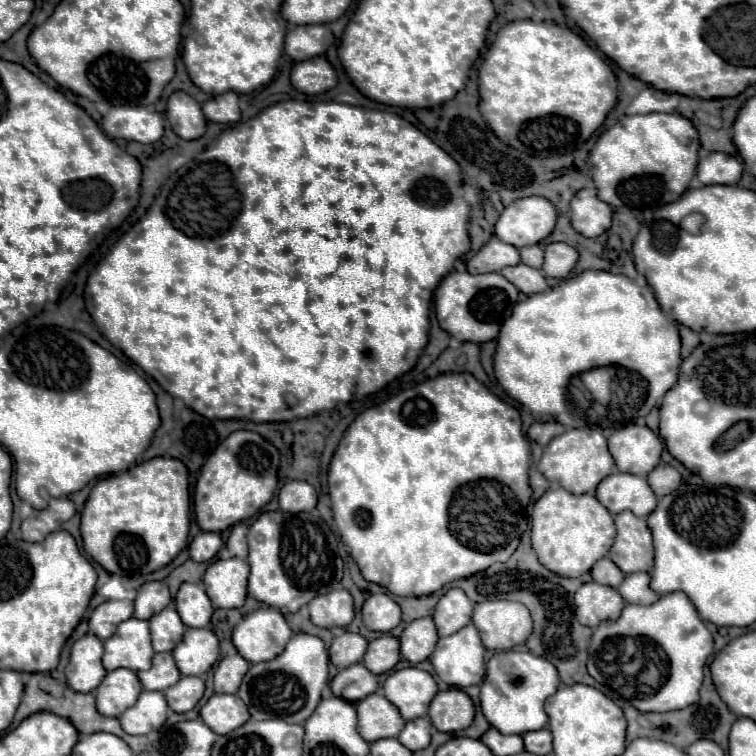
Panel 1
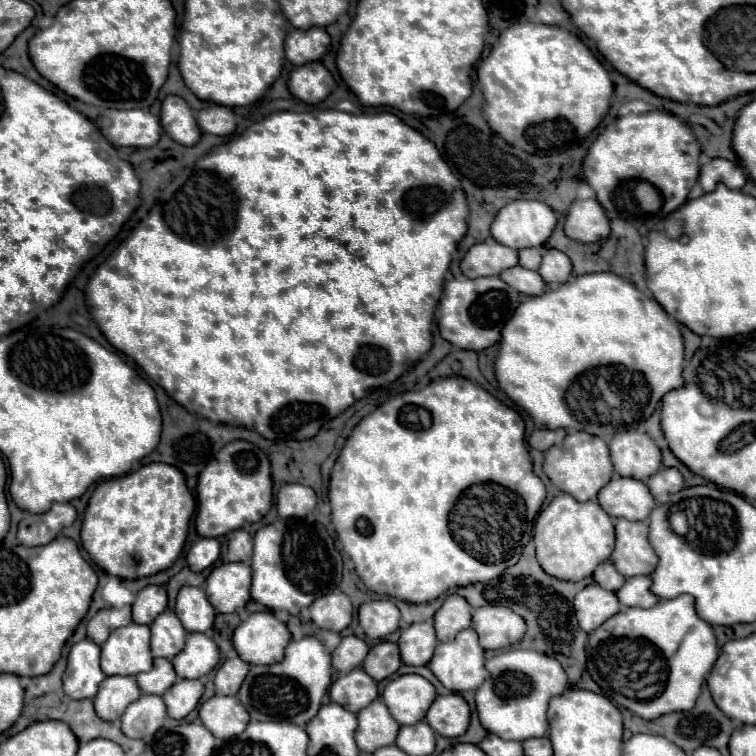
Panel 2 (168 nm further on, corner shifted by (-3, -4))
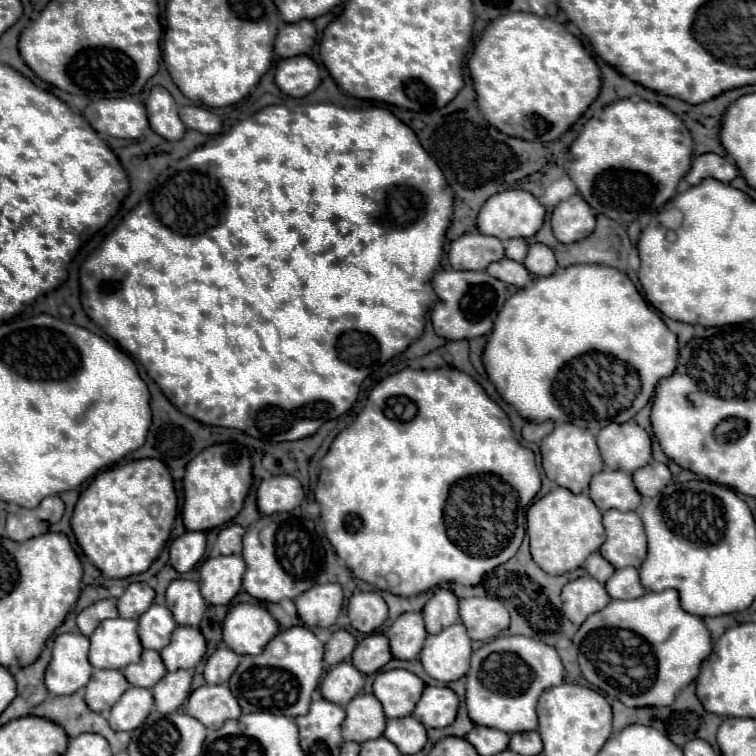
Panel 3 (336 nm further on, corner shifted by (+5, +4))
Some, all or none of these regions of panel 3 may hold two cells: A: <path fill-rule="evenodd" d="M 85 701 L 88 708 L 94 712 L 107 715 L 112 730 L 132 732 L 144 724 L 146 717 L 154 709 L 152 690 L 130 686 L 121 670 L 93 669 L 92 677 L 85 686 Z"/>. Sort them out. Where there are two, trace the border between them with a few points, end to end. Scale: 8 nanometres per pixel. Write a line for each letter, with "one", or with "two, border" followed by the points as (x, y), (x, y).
A: two, border (130, 686), (111, 706), (107, 714)

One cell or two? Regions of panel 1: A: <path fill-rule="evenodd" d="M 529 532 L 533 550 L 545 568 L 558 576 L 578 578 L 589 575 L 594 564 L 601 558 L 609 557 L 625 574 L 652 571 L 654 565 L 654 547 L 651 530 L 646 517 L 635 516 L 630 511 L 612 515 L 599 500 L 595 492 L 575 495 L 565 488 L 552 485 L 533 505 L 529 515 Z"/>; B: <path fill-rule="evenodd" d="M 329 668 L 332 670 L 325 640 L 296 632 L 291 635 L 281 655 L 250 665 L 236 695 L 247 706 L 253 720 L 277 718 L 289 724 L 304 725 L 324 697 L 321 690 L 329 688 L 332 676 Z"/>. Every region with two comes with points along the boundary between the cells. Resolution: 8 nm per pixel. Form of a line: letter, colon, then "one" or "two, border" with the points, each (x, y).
A: two, border (614, 515), (615, 536), (607, 552), (608, 556)
B: one

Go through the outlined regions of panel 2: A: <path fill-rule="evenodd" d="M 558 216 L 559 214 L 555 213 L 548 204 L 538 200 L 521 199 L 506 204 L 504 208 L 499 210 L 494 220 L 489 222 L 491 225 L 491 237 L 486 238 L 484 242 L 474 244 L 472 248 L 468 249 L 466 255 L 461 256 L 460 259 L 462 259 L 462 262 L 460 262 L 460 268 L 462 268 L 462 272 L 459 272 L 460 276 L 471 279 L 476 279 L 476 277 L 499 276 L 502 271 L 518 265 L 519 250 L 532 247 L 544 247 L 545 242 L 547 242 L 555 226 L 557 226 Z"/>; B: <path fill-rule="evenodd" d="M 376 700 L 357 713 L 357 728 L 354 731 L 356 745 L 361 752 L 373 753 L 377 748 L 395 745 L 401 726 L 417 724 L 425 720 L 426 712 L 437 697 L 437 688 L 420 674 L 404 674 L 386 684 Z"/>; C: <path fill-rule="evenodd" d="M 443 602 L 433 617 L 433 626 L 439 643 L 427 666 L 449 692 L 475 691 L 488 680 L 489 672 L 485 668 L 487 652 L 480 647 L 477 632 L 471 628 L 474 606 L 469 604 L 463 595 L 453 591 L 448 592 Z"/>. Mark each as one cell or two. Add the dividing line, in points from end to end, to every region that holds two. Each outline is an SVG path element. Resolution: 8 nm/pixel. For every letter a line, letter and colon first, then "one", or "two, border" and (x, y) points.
A: two, border (491, 237), (493, 236), (501, 243), (518, 251)
B: two, border (380, 696), (389, 714), (400, 726)
C: two, border (470, 627), (461, 630), (450, 640), (439, 642)

